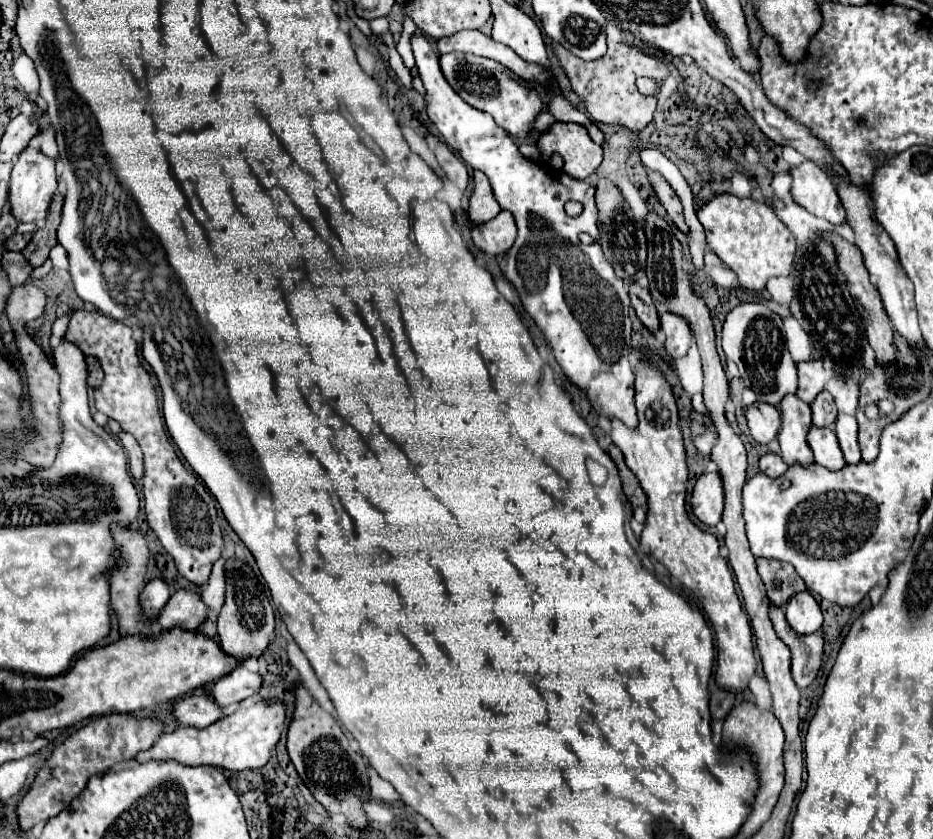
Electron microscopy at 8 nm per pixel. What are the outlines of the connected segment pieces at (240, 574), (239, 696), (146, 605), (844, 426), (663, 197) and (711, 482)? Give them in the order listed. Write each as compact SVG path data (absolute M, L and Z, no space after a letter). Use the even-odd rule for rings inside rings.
M235 557L233 561L227 563L227 597L217 617L217 633L221 649L241 663L247 659L259 659L271 643L273 629L275 629L275 615L267 599L265 587L251 571L251 567Z
M239 665L235 671L231 671L229 675L221 677L215 683L211 695L215 697L217 705L229 707L259 693L261 685L263 685L263 677L259 673L251 673L247 667Z
M151 579L141 593L143 609L161 609L169 599L169 585L163 579Z
M839 413L835 421L835 435L839 441L839 447L843 451L843 457L847 463L859 463L859 445L857 445L857 421L851 415Z
M649 171L649 181L651 181L651 185L655 187L659 201L665 205L667 215L671 217L671 221L679 227L681 233L687 235L687 233L689 233L689 227L687 227L687 223L685 223L685 219L683 219L683 207L681 207L679 197L673 193L673 189L665 183L665 179L663 179L659 173L651 173L651 171Z
M705 473L697 479L691 495L691 509L693 515L713 527L721 521L723 513L723 487L721 487L721 477L719 473Z

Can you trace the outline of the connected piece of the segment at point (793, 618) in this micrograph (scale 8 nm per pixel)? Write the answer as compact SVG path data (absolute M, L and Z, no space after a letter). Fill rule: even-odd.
M801 591L795 597L791 597L791 601L785 605L785 615L789 625L799 635L815 633L817 629L821 629L821 623L823 623L819 603L813 599L809 591Z

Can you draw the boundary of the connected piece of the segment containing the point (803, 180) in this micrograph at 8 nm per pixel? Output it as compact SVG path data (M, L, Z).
M803 161L801 165L791 169L793 199L803 205L815 217L827 219L833 225L845 221L845 209L837 195L835 185L831 185L831 177L813 161Z

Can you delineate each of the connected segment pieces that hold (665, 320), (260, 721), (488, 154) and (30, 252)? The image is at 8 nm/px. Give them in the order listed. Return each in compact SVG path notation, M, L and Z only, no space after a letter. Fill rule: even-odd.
M671 313L661 315L661 329L665 333L665 351L675 361L687 355L691 345L691 331L683 317L675 317Z
M281 703L267 705L251 705L247 709L239 709L233 715L219 719L217 723L197 729L197 727L179 727L173 733L165 733L159 737L151 751L137 753L135 761L177 761L183 765L215 765L219 769L243 771L243 769L259 769L269 757L271 749L277 745L281 735L281 725L285 721L285 707Z
M423 33L413 35L411 47L419 77L427 89L429 119L465 163L481 169L489 177L497 203L515 217L519 233L515 245L501 255L499 267L503 275L519 291L525 311L543 331L567 381L581 389L591 405L597 405L607 419L619 419L629 429L635 429L639 421L633 389L635 375L629 365L629 287L615 275L603 255L595 189L585 181L569 177L565 171L525 159L491 115L467 105L451 89L441 73L437 49L431 47L429 37ZM571 199L583 205L579 217L569 217L563 209ZM581 237L591 237L591 241L583 241Z
M57 193L51 201L51 207L49 207L49 215L47 215L47 223L45 227L37 229L33 233L33 239L31 243L21 251L25 255L25 259L37 267L37 265L43 265L43 261L49 257L49 251L57 245L57 225L59 225L59 219L61 219L61 205L63 205L63 195Z

